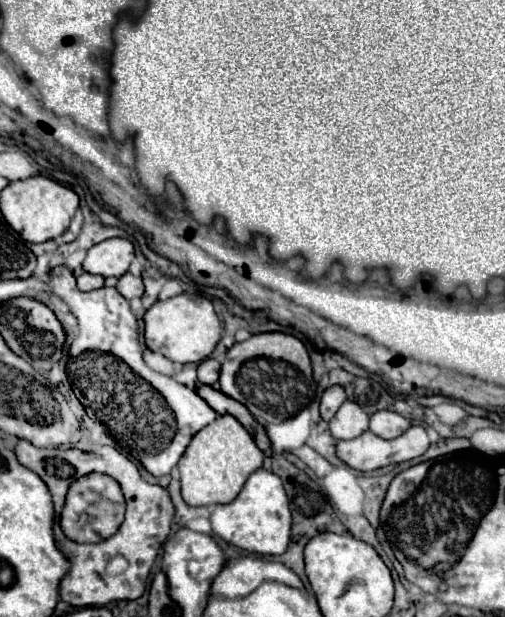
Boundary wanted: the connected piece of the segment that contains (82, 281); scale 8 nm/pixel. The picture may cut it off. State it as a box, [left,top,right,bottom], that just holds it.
[76,272,104,292]

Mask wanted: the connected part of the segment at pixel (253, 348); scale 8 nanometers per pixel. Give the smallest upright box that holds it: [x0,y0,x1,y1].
[218,332,316,426]

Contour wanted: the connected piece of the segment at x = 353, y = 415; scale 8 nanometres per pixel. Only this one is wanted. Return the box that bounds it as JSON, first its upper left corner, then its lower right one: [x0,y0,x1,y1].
[330,400,369,440]

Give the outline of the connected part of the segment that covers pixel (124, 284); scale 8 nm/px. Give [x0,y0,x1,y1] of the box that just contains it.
[116,274,144,300]

